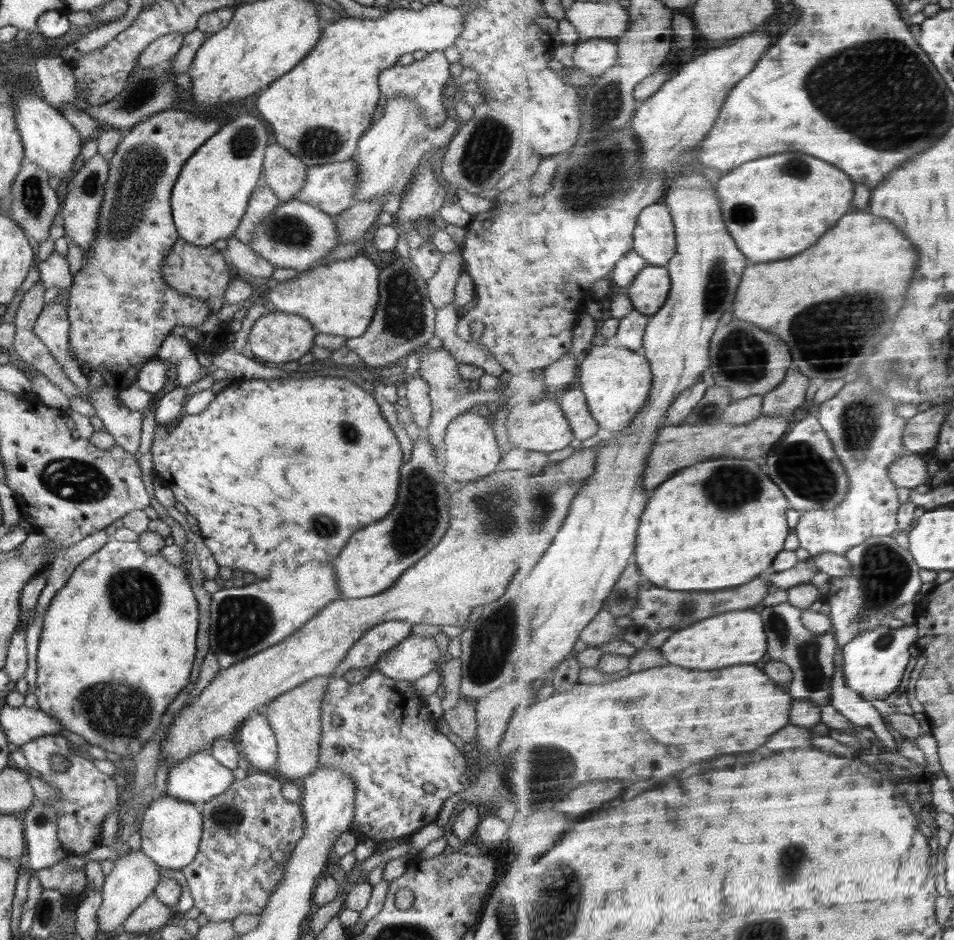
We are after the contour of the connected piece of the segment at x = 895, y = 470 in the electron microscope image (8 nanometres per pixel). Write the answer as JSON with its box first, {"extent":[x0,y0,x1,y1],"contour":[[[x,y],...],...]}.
{"extent":[891,454,930,488],"contour":[[[905,454],[900,460],[891,464],[891,479],[899,486],[918,488],[927,484],[930,466],[922,454]]]}

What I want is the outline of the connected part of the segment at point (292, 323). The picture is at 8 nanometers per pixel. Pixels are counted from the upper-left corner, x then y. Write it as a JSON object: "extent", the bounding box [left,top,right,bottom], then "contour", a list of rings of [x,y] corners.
{"extent":[247,311,315,365],"contour":[[[276,311],[261,316],[251,326],[247,341],[257,360],[275,365],[279,362],[298,361],[315,344],[315,328],[303,316]]]}

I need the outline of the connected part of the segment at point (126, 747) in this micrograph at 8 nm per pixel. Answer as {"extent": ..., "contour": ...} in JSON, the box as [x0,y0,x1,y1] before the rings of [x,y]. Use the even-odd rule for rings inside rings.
{"extent":[33,539,199,756],"contour":[[[116,539],[109,540],[98,552],[86,558],[74,572],[66,585],[56,593],[45,609],[44,627],[40,634],[37,651],[37,679],[36,691],[33,693],[38,699],[42,712],[52,716],[66,730],[79,734],[90,745],[100,746],[108,752],[115,752],[123,756],[134,756],[149,739],[156,737],[155,733],[160,726],[160,720],[169,705],[186,687],[192,672],[192,662],[196,654],[196,640],[199,626],[198,602],[192,591],[190,580],[182,567],[168,563],[161,555],[148,555],[142,552],[137,542],[122,542]]]}

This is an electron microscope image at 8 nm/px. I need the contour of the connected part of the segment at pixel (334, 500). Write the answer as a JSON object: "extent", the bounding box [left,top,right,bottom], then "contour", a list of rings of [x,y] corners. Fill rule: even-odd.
{"extent":[152,376,402,582],"contour":[[[316,376],[316,378],[276,378],[276,380],[264,380],[264,379],[241,379],[241,380],[231,380],[228,387],[224,388],[222,391],[215,394],[214,400],[208,405],[206,409],[201,411],[199,414],[184,415],[178,420],[177,424],[170,426],[170,428],[163,427],[162,425],[156,425],[154,430],[154,437],[152,441],[152,460],[155,478],[158,479],[164,486],[168,486],[170,490],[174,493],[175,499],[181,502],[187,508],[187,512],[190,513],[198,521],[198,526],[200,526],[200,535],[205,542],[205,546],[208,546],[208,550],[212,553],[215,558],[218,567],[228,567],[232,570],[238,569],[246,573],[252,573],[255,575],[254,582],[260,582],[260,580],[288,580],[290,576],[294,576],[304,564],[308,564],[310,560],[322,560],[326,564],[330,565],[334,562],[332,558],[336,558],[340,554],[340,550],[344,548],[344,544],[348,542],[348,538],[360,530],[362,526],[366,524],[372,524],[380,518],[384,518],[396,504],[396,488],[398,488],[398,478],[400,478],[400,466],[402,466],[402,449],[400,449],[400,443],[394,435],[390,425],[382,415],[379,409],[380,399],[373,394],[368,393],[366,390],[362,389],[358,384],[354,383],[346,377],[336,377],[334,376]]]}

